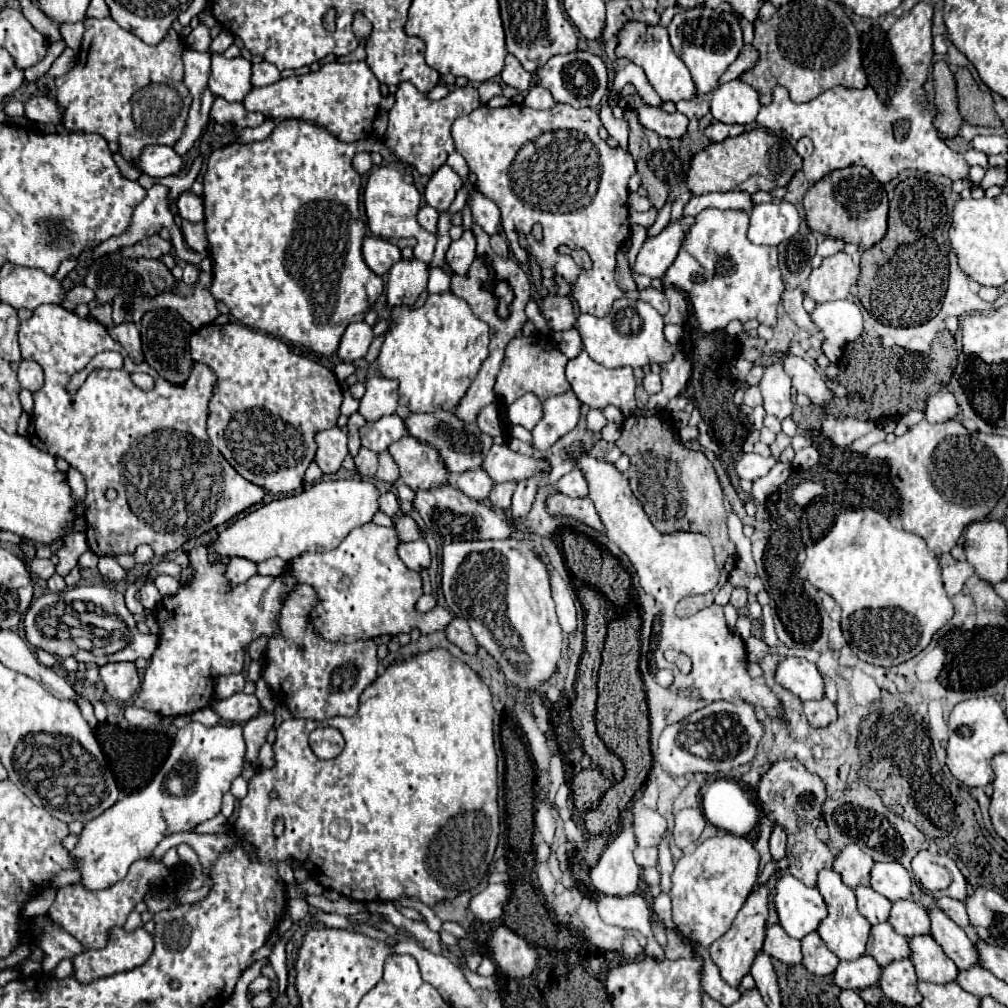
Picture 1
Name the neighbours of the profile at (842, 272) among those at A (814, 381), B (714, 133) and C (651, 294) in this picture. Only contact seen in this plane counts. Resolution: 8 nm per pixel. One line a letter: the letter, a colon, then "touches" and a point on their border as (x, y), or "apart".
A: apart
B: apart
C: apart

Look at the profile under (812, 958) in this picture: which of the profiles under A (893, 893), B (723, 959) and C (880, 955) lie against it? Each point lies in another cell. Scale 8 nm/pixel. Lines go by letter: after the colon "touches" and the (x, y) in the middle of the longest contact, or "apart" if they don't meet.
A: apart
B: apart
C: apart

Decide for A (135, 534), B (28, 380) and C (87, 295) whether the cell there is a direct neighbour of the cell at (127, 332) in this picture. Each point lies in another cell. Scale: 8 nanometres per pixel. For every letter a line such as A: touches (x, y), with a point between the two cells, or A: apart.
A: touches (123, 348)
B: apart
C: apart

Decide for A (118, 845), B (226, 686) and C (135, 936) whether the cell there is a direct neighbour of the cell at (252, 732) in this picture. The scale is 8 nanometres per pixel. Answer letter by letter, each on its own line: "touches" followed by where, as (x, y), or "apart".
A: touches (244, 742)
B: apart
C: apart

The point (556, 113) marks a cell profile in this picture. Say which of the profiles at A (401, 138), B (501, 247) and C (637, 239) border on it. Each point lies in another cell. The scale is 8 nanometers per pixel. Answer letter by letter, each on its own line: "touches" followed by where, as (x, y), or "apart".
A: touches (454, 121)
B: touches (507, 243)
C: touches (629, 233)

